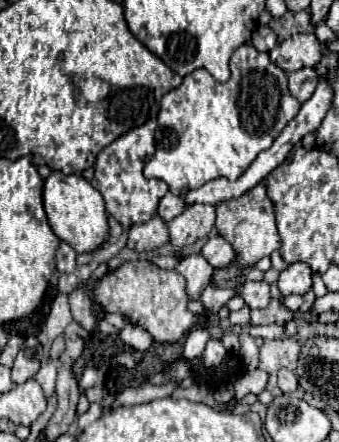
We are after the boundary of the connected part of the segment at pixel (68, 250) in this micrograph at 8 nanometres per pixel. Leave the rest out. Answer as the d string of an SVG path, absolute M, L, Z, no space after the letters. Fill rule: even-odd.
M61 242L59 250L57 250L57 270L63 272L63 274L71 274L77 266L75 258L77 258L77 252L69 244Z

